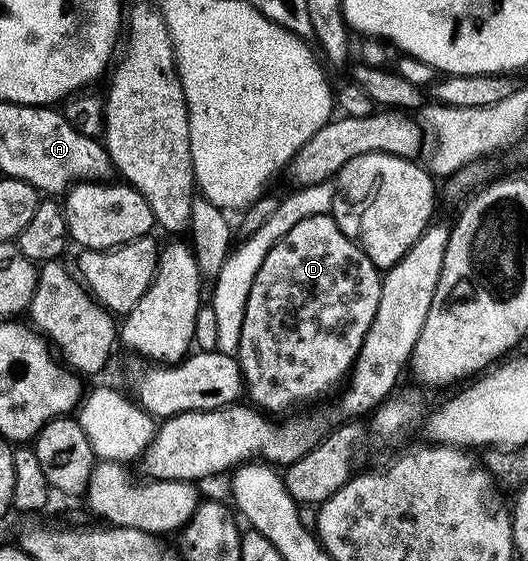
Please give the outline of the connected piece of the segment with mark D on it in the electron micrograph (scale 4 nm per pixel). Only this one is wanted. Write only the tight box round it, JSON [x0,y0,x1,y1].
[236,214,382,416]

